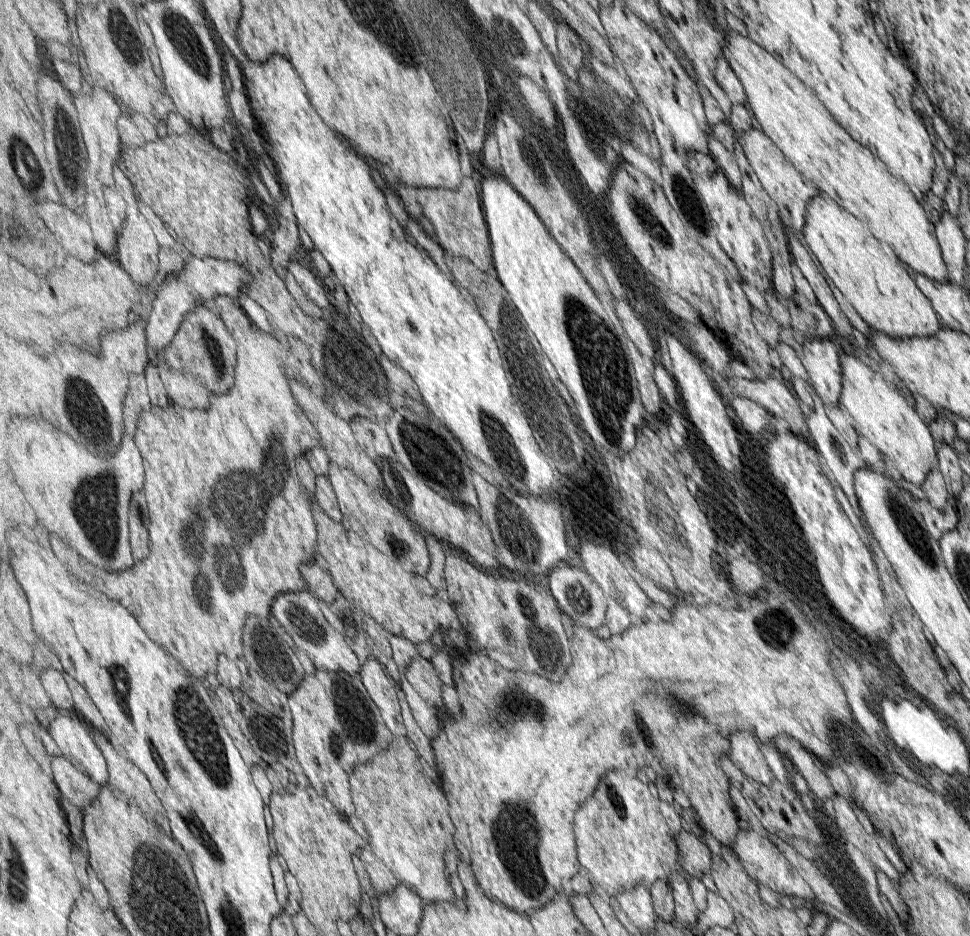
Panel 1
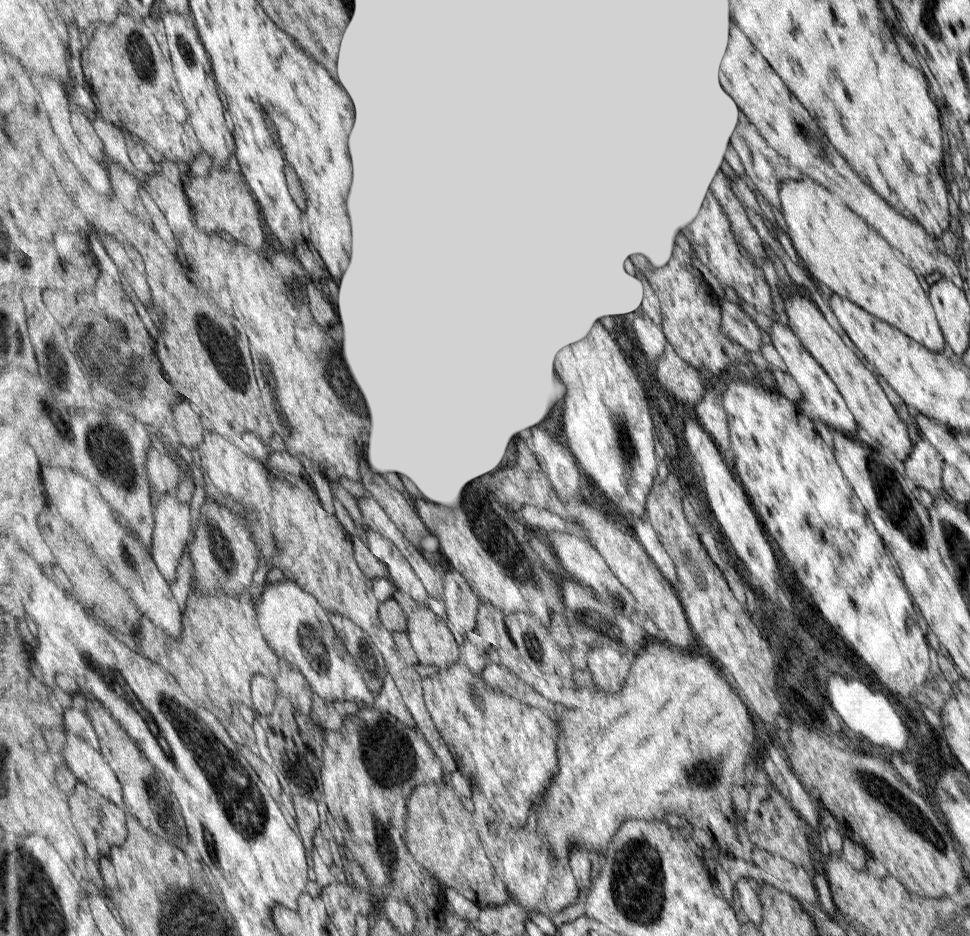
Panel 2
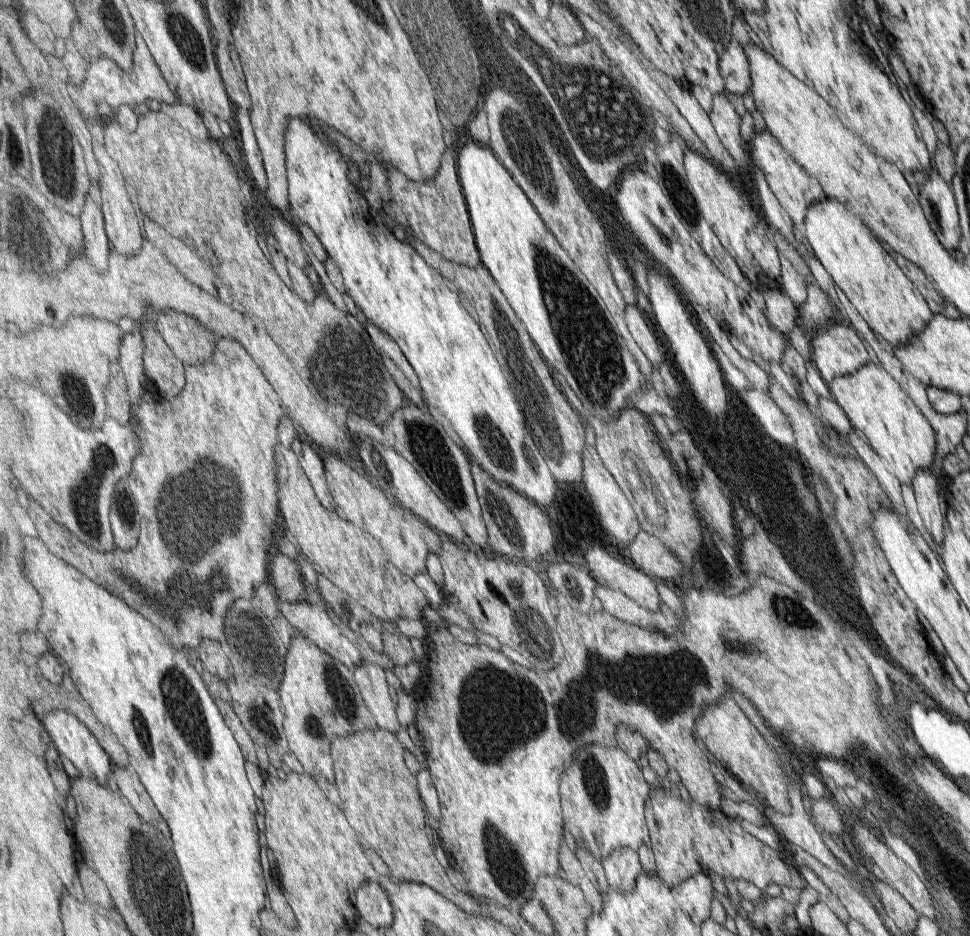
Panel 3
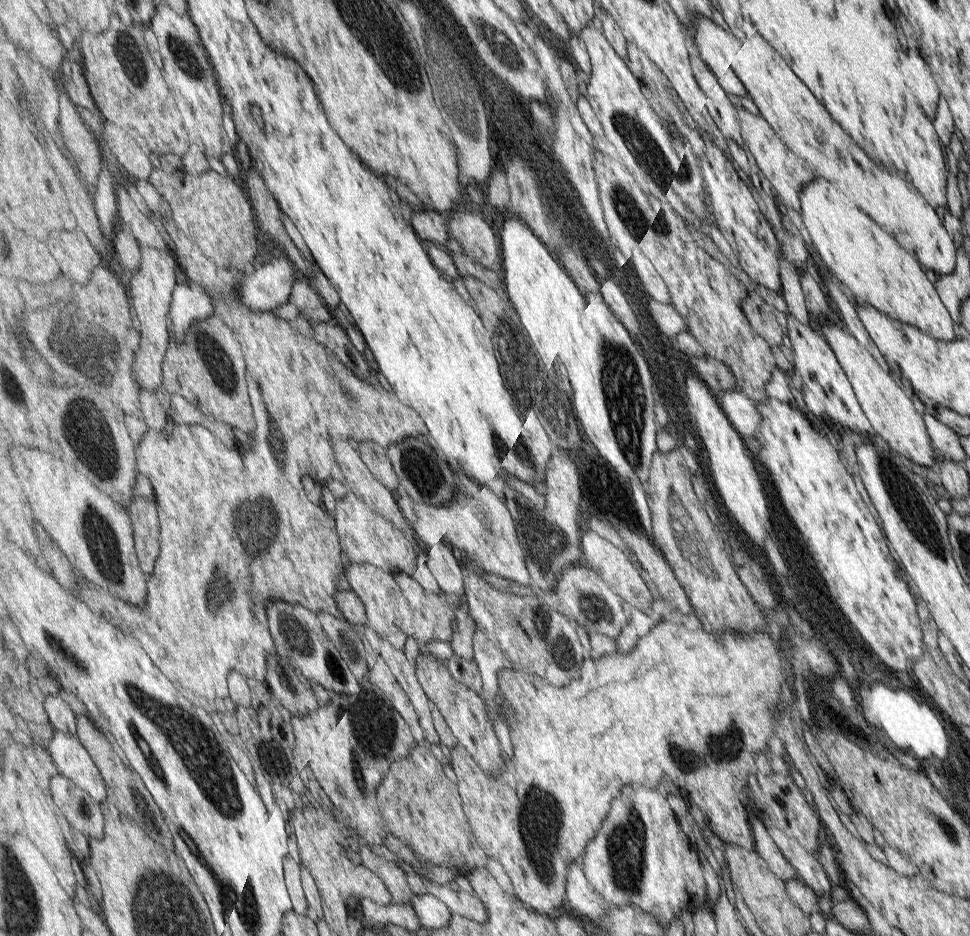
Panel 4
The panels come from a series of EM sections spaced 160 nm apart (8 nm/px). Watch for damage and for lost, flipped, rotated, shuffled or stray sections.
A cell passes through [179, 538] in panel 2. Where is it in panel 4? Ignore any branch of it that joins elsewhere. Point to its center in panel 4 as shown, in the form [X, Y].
[146, 516]

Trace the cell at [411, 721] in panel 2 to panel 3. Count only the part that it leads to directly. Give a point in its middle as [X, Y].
[373, 681]

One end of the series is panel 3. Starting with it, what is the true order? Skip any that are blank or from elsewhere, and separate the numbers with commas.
3, 1, 4, 2

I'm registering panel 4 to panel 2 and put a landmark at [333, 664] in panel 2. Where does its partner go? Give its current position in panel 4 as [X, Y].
[319, 665]

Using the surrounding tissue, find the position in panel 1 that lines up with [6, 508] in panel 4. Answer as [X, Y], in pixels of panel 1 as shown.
[11, 500]

